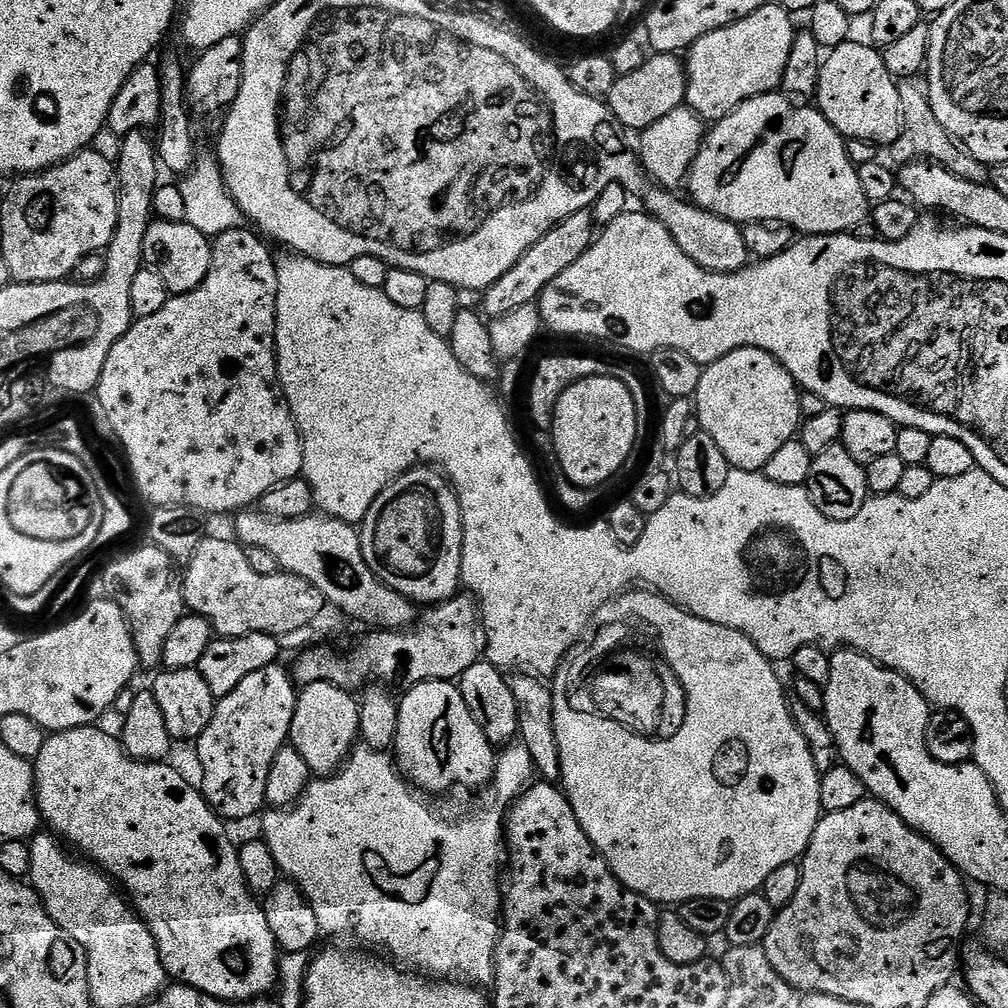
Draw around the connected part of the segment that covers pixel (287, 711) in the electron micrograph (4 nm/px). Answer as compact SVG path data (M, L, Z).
M279 663L266 666L250 674L230 694L219 697L210 726L195 741L200 772L204 775L204 797L225 821L248 820L265 807L270 766L274 766L278 750L289 743L298 688L289 669L287 672L280 667Z

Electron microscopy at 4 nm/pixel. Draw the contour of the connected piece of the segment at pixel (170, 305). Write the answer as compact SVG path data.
M244 226L229 228L221 236L215 237L210 270L194 291L169 295L166 306L162 306L158 314L150 314L150 318L142 318L133 323L127 334L116 343L114 350L110 350L106 366L102 366L100 380L94 389L94 397L96 396L97 402L100 403L113 434L120 439L120 444L128 455L128 464L132 467L137 490L149 500L149 505L157 508L182 506L196 508L205 514L211 512L239 514L260 502L268 491L274 490L281 484L290 483L304 471L304 451L300 431L295 418L292 417L288 399L284 397L284 391L280 388L280 375L276 365L276 299L278 298L276 260L271 250L267 248L269 245L255 231L247 232L246 229Z

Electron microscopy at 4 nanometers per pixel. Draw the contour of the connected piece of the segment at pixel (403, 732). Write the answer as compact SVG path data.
M427 680L416 684L399 697L398 703L400 713L394 759L396 767L399 768L405 780L425 793L444 792L455 784L465 784L468 788L476 788L479 784L487 785L491 781L498 759L494 745L486 738L486 734L482 734L482 726L474 722L474 714L470 714L470 706L466 706L466 698L462 698L459 687L453 681Z

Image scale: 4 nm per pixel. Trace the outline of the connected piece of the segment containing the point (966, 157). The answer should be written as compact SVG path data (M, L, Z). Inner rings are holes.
M911 76L899 81L896 85L898 98L900 99L900 114L902 123L900 133L893 144L890 145L890 152L897 160L897 165L903 166L913 162L928 161L933 164L940 164L946 170L950 170L958 178L966 178L966 182L978 182L979 184L989 183L990 168L983 164L978 158L974 158L963 148L958 141L952 137L934 118L934 110L930 106L930 98L925 81L920 76Z

